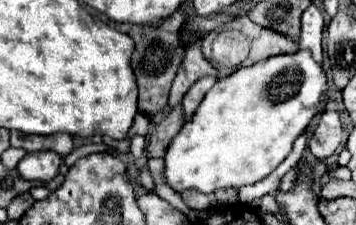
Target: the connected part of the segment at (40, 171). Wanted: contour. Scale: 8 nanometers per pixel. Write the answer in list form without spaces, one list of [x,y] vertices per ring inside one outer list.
[[[37,151],[37,153],[27,153],[17,169],[23,179],[27,181],[51,181],[57,175],[59,165],[63,163],[61,155],[53,151]]]

